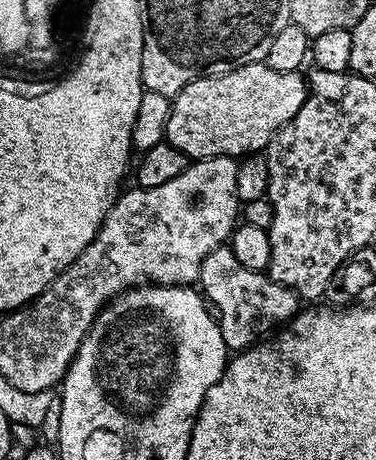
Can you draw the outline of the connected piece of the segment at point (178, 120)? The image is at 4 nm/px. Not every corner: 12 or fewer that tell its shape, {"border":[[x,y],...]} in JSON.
{"border":[[266,61],[171,98],[165,141],[189,160],[266,151],[305,104]]}

